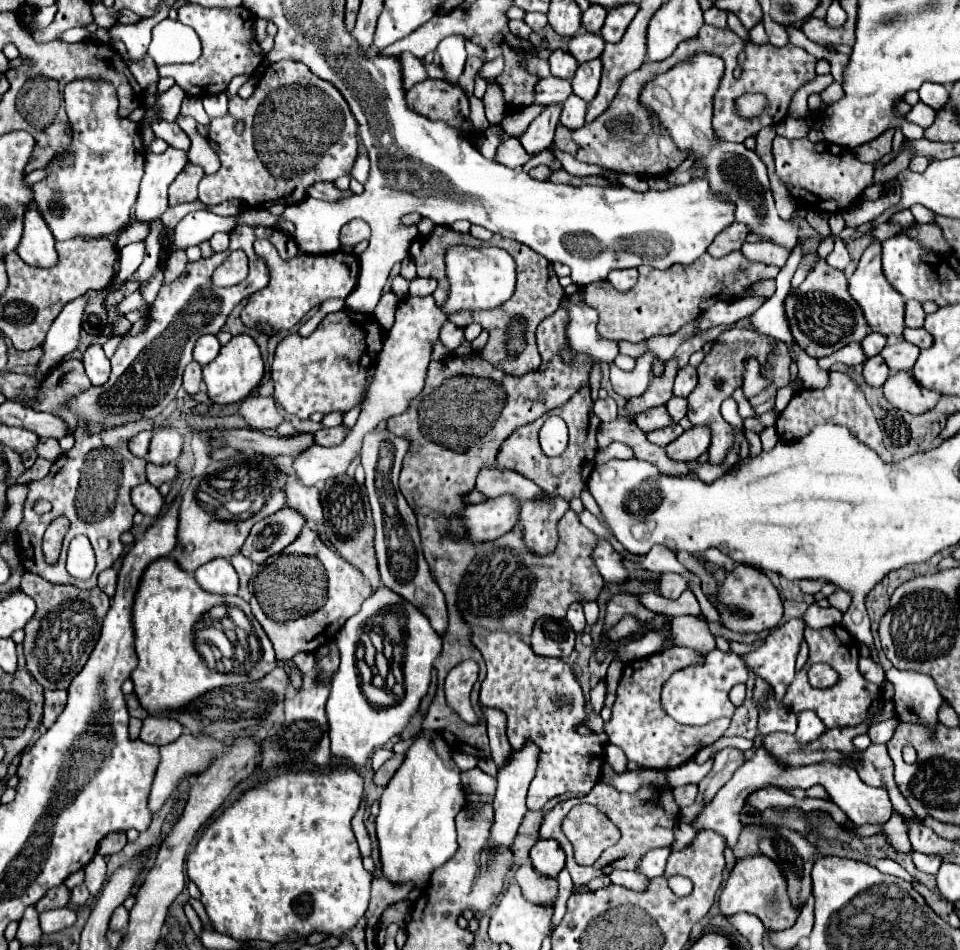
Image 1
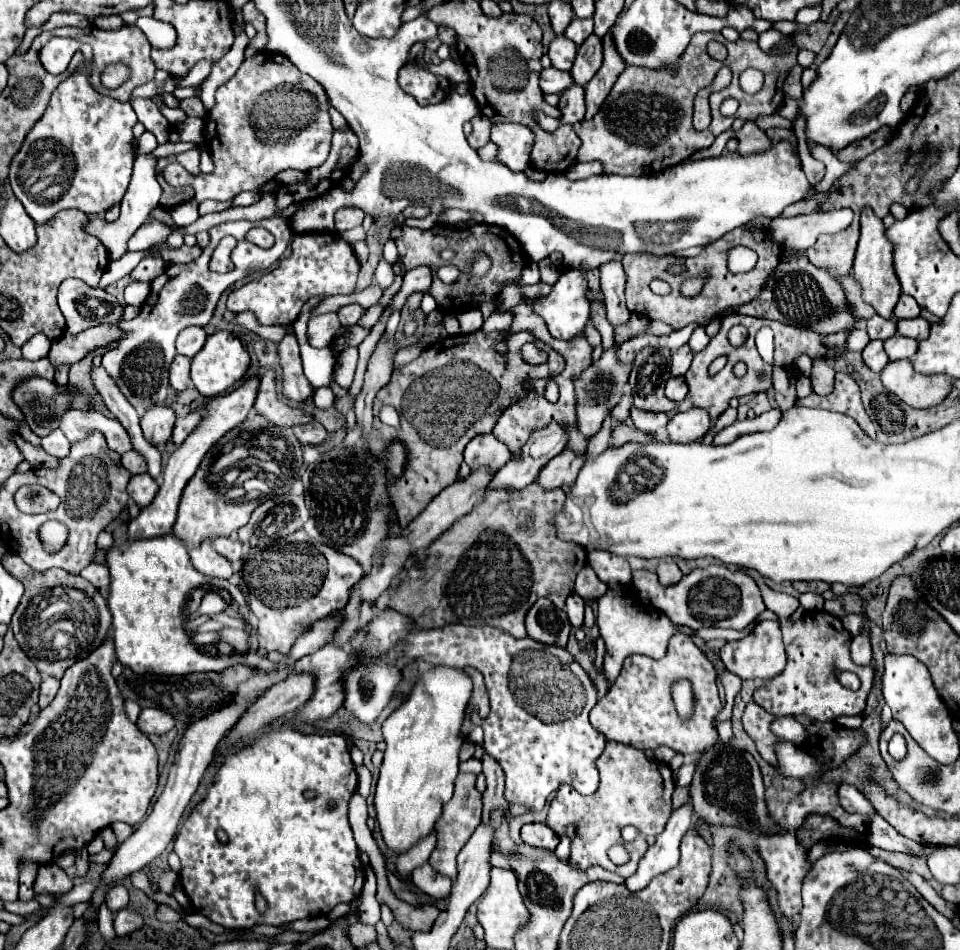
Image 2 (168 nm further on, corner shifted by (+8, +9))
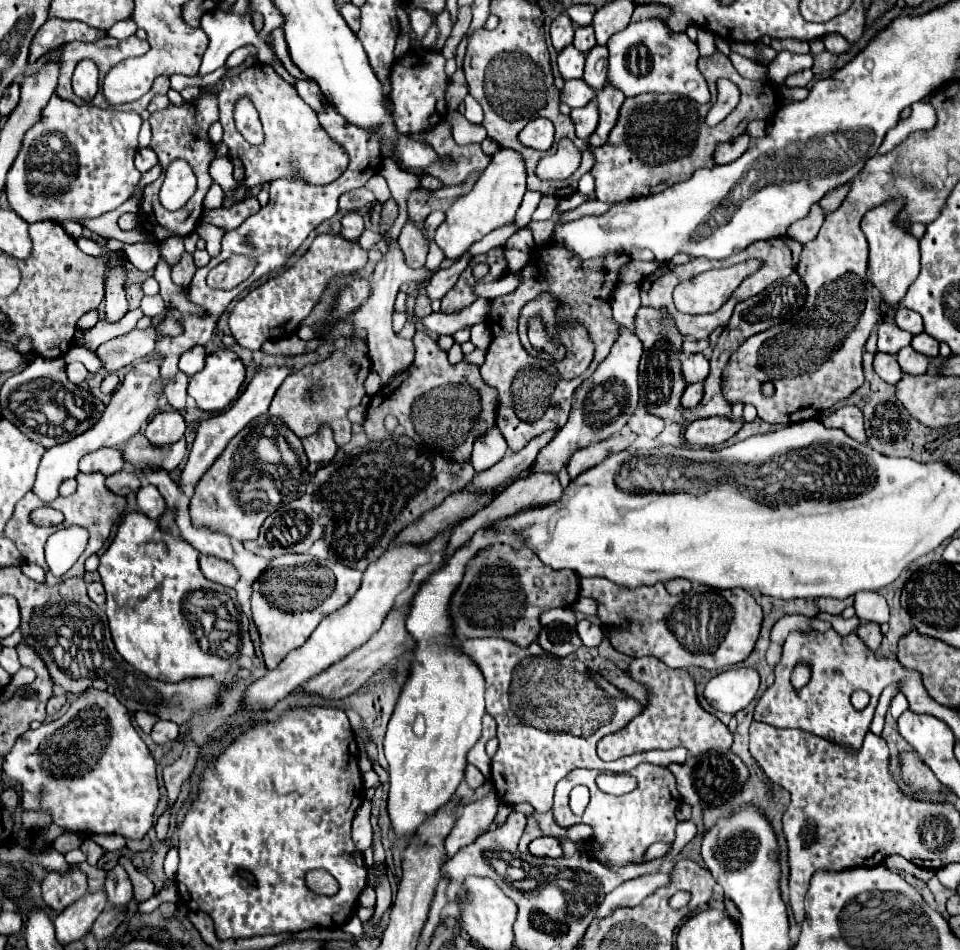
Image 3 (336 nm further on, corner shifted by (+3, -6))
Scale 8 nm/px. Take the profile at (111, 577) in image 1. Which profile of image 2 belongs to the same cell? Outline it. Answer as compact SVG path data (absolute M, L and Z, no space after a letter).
M90 563L82 573L80 573L84 579L88 579L92 585L96 585L98 589L106 589L110 585L110 571L106 565L100 565L100 563Z

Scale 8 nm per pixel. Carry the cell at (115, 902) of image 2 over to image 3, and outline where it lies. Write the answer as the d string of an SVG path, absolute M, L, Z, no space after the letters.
M121 864L107 870L105 876L105 892L113 906L127 906L133 900L133 886L131 880Z

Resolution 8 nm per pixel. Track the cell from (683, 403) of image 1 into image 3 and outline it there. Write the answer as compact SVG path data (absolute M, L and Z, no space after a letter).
M689 384L683 398L681 398L681 404L685 408L695 408L703 398L703 384Z

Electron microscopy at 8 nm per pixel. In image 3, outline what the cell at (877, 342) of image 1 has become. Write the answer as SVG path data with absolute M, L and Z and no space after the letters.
M883 322L879 326L879 342L877 342L877 348L879 348L879 352L897 354L901 348L905 348L905 346L911 344L911 338L913 338L913 334L901 330L897 324Z

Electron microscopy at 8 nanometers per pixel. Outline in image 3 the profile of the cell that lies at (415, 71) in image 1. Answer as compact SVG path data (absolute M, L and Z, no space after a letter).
M471 96L465 97L465 112L464 116L469 122L473 122L473 124L481 124L483 122L483 110L481 110L481 106L471 98Z

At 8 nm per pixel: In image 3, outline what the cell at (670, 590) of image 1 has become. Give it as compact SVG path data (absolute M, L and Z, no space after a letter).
M675 578L675 580L669 580L669 582L665 584L665 588L667 588L669 594L677 596L677 594L689 592L689 590L691 590L691 582L689 582L689 580L683 580L683 578Z

